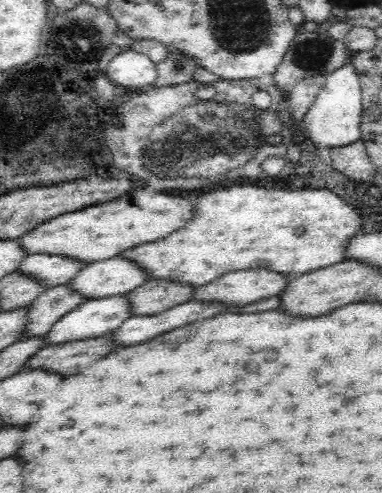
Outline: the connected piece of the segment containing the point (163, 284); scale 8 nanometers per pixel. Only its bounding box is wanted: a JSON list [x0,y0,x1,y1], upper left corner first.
[128,279,194,316]

